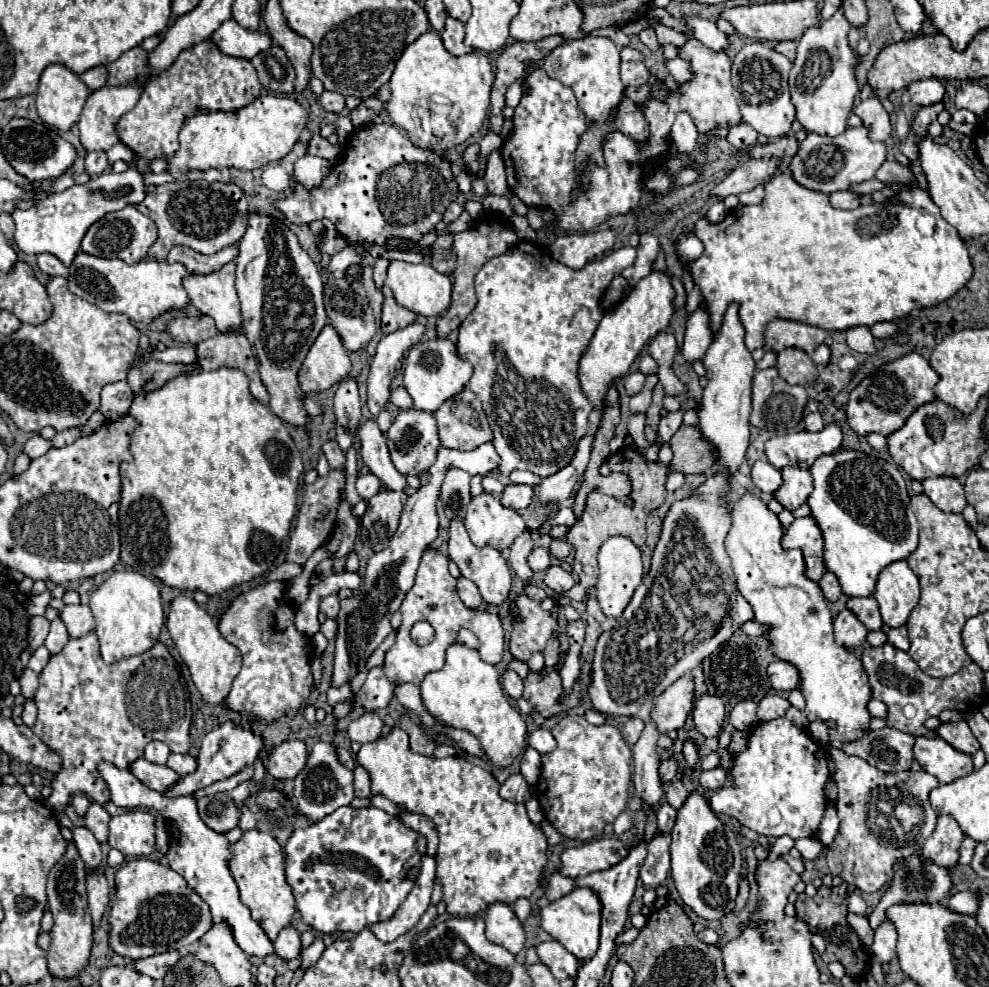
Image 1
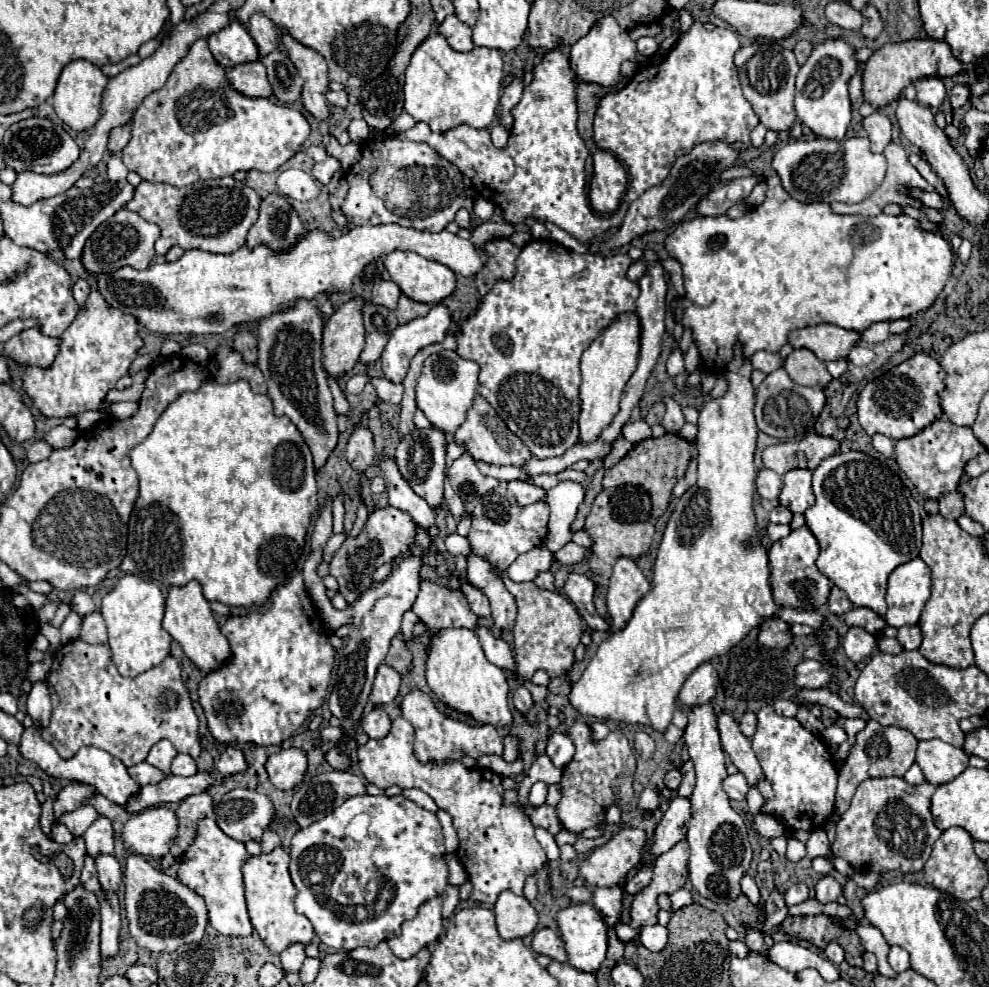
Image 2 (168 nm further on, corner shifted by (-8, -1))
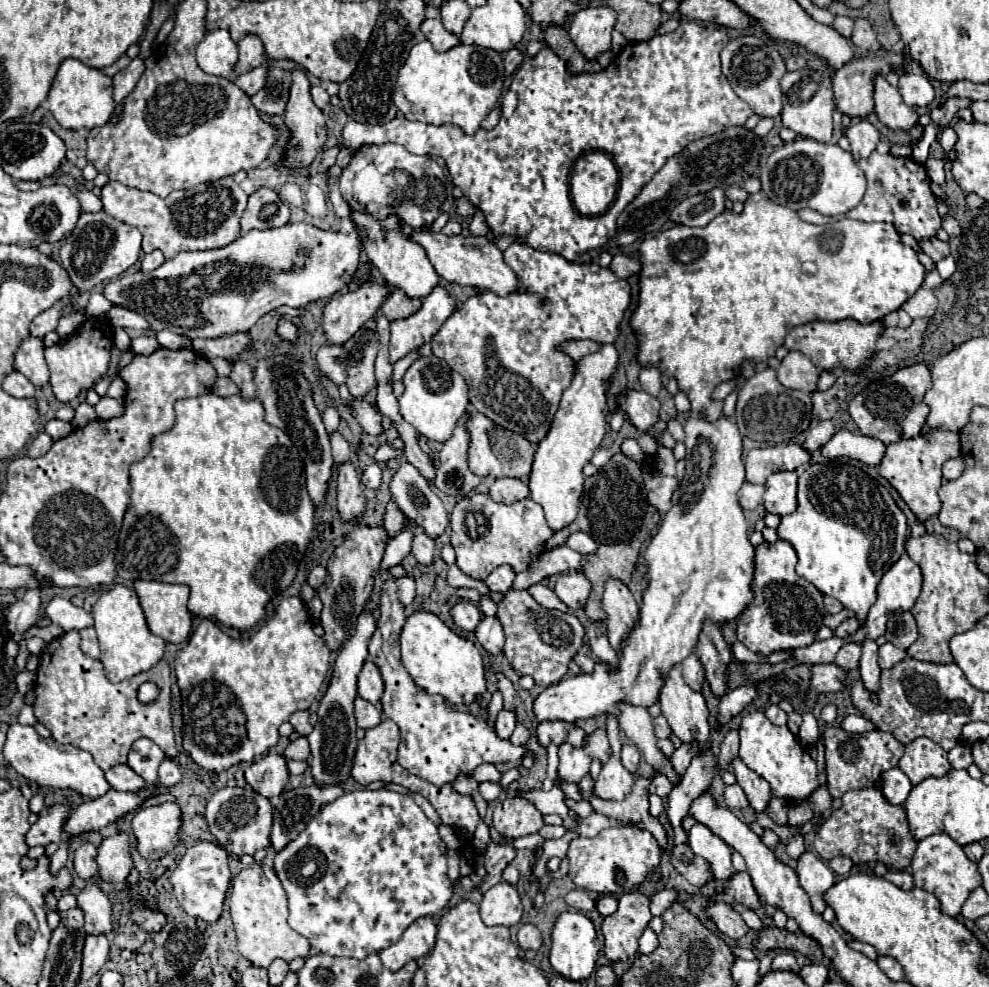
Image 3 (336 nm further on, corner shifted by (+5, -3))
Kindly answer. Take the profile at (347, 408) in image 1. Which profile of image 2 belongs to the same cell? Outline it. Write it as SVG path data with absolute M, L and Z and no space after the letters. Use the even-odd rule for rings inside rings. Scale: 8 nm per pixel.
M366 425L354 427L346 447L346 459L356 471L364 471L374 461L374 437L370 427Z

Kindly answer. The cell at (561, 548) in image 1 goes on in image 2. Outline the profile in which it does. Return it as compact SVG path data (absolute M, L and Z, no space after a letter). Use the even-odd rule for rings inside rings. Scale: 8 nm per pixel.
M570 541L570 543L566 543L560 551L556 551L554 553L554 557L562 563L562 565L574 565L574 563L580 563L582 559L584 559L584 547L580 547L580 545L576 545L574 541Z

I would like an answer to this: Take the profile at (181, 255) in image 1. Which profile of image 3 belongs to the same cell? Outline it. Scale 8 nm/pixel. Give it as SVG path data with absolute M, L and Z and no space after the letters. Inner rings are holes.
M151 251L151 253L147 253L147 255L141 259L141 269L139 269L139 271L149 273L149 271L157 269L163 261L165 261L165 259L163 259L163 253L159 253L159 251Z

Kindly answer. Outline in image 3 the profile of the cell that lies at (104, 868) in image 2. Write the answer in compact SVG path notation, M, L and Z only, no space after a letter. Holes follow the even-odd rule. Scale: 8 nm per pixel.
M97 885L85 887L77 897L77 905L85 915L87 935L109 935L113 931L111 903Z

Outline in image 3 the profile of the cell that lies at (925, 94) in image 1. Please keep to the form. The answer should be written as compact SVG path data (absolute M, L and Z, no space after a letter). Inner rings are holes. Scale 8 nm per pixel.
M903 73L899 77L899 93L909 107L927 107L933 101L933 87L927 75Z

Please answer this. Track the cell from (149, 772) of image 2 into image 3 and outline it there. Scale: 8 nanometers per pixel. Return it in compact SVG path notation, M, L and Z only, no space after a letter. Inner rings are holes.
M115 765L107 769L105 779L115 791L139 791L145 787L145 781L129 765Z

